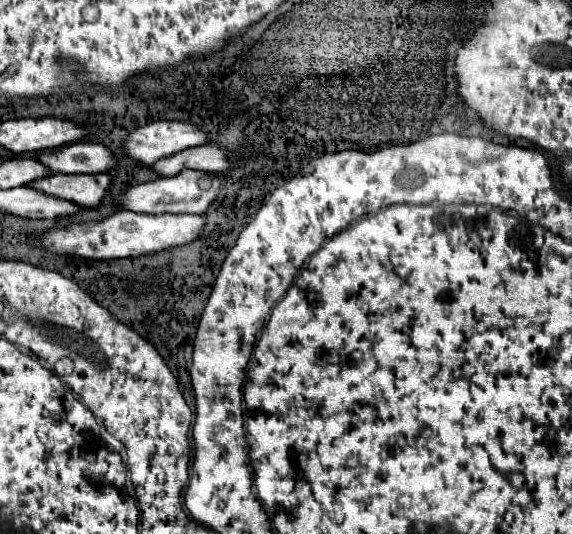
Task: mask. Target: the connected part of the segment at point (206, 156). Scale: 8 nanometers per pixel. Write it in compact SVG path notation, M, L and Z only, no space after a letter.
M200 145L164 157L150 165L150 171L154 171L158 177L174 177L182 169L222 173L222 169L226 169L226 153L222 153L222 149L214 149L214 145Z

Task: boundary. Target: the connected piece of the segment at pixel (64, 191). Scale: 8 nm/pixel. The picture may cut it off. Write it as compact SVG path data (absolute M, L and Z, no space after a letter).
M54 173L28 183L30 189L46 193L50 197L66 199L84 207L98 207L104 193L110 189L112 177L106 173L98 175L62 175Z

